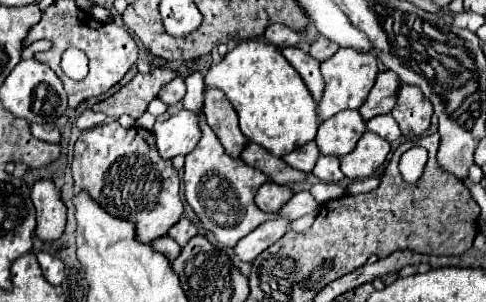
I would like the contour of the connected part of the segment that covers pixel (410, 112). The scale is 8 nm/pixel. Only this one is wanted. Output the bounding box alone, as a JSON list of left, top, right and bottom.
[393,85,433,137]

